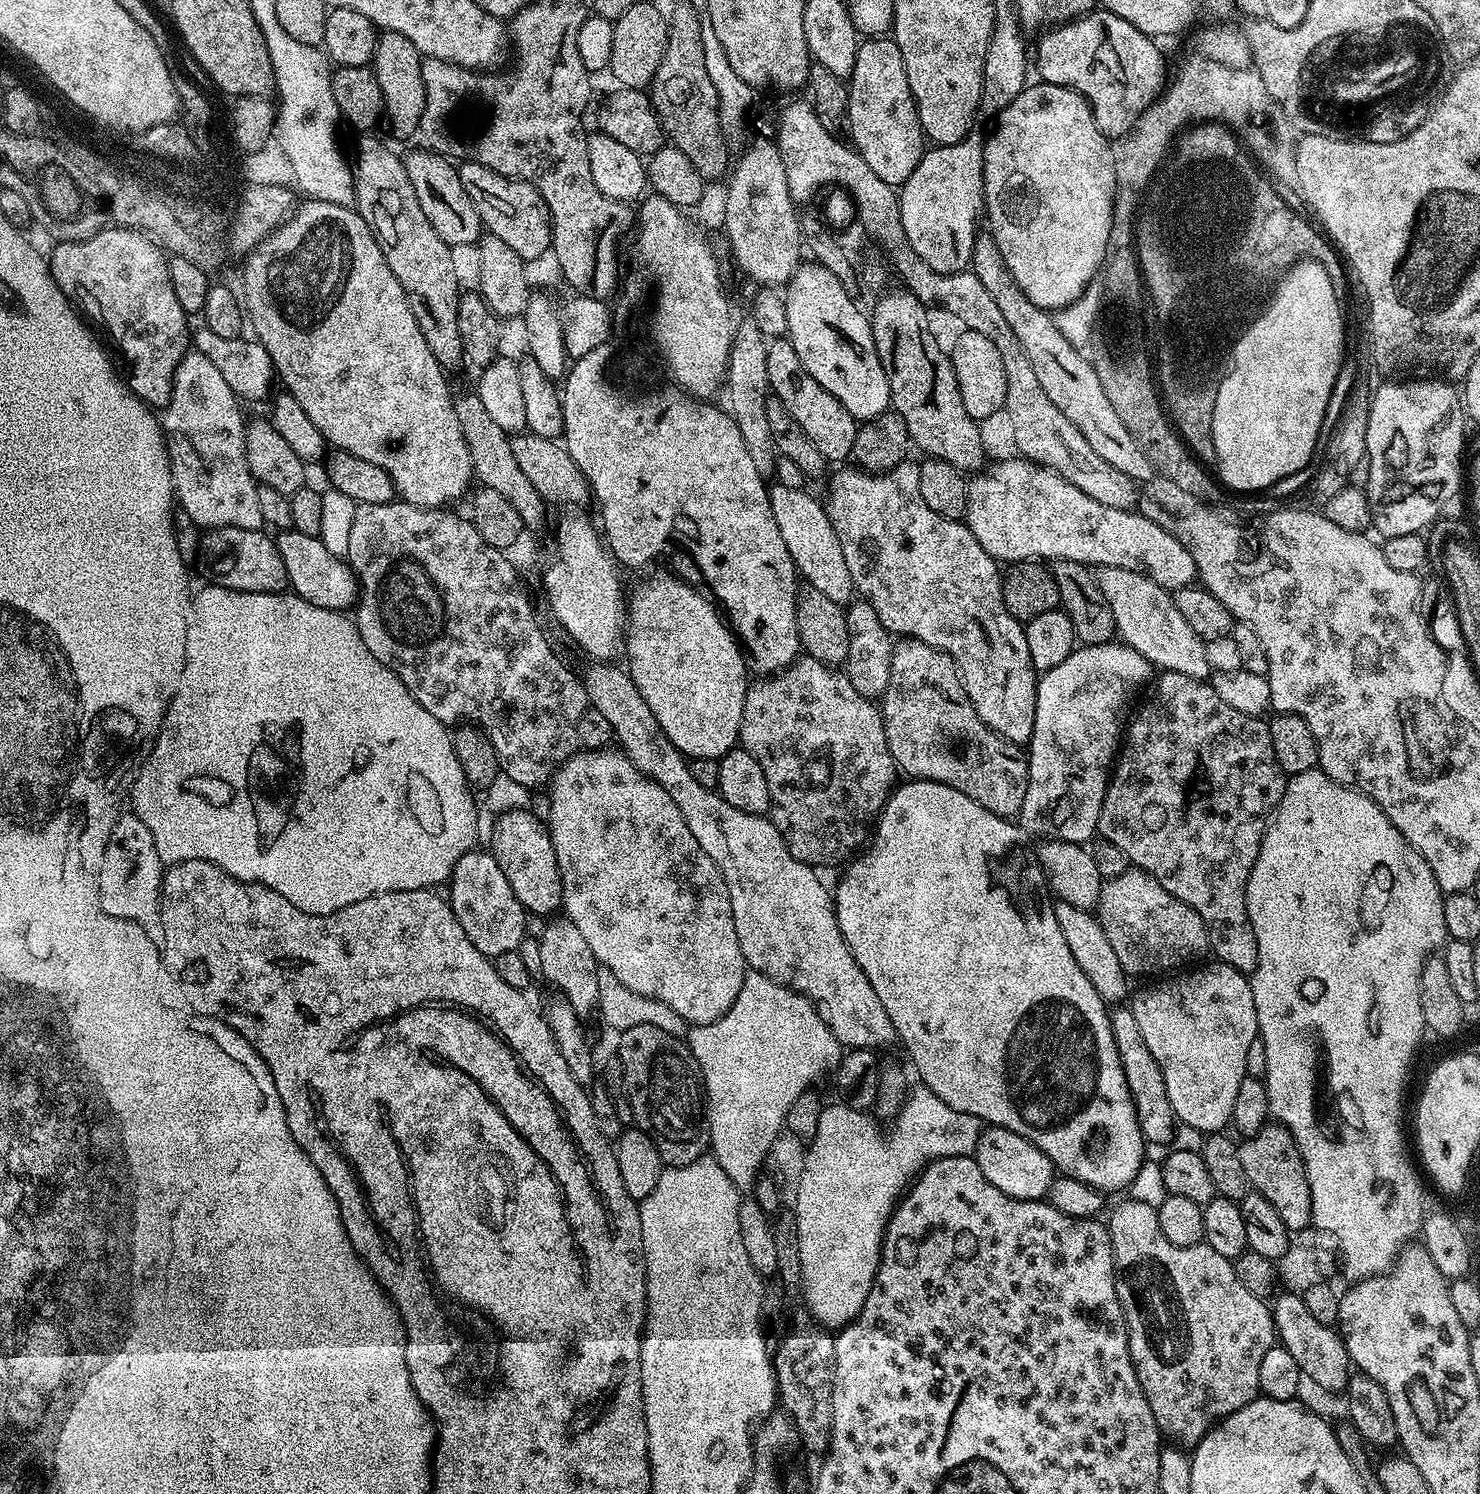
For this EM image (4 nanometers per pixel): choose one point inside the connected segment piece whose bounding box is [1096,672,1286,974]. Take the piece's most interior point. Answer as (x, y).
(1199, 785)

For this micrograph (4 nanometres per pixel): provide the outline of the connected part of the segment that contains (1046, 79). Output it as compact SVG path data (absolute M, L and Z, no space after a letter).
M1093 10L1083 18L1077 18L1071 22L1061 23L1053 32L1048 32L1040 40L1040 49L1034 52L1034 68L1040 71L1039 79L1046 84L1057 84L1063 88L1071 88L1074 92L1079 92L1085 100L1088 101L1092 115L1096 117L1096 124L1100 131L1109 138L1119 138L1125 136L1131 128L1135 128L1140 115L1152 104L1158 96L1161 95L1162 89L1165 87L1164 82L1164 56L1156 49L1157 41L1151 36L1143 36L1134 26L1130 26L1130 22L1126 22L1122 18L1115 16L1113 12L1107 10Z

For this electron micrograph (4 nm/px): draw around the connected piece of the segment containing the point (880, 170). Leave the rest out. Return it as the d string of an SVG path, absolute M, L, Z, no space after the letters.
M868 38L857 47L854 70L848 84L847 131L852 131L851 143L860 157L882 178L882 182L903 186L918 170L926 151L924 127L920 125L920 110L912 97L902 50L892 38Z

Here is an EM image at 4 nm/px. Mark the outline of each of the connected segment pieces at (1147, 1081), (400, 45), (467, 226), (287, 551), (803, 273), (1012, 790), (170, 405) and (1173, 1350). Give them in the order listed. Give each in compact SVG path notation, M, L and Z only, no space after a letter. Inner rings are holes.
M1117 1007L1111 1013L1110 1019L1116 1049L1124 1064L1124 1077L1128 1082L1128 1089L1132 1092L1132 1100L1136 1104L1136 1117L1140 1123L1140 1132L1149 1145L1168 1144L1176 1136L1178 1121L1170 1106L1170 1094L1166 1094L1166 1082L1162 1078L1162 1070L1154 1054L1150 1054L1150 1050L1146 1048L1142 1030L1138 1030L1138 1022L1134 1019L1131 1007Z
M381 31L376 42L374 71L381 86L383 115L388 118L389 130L400 140L414 135L419 128L421 131L426 120L428 95L422 82L422 57L414 42L397 32Z
M423 151L412 152L403 157L404 169L414 186L414 194L418 194L422 214L430 218L430 226L438 230L438 238L442 238L448 245L475 245L482 235L480 215L474 202L470 202L470 194L466 194L466 186L462 186L457 165L439 152Z
M284 530L275 537L274 543L282 562L285 563L288 582L295 595L314 606L329 608L335 612L348 610L348 607L351 609L357 603L356 573L337 553L330 551L319 536L307 536L295 530Z
M815 262L801 263L786 291L788 298L782 302L782 310L788 322L788 336L810 378L814 378L818 386L830 390L830 394L834 394L834 398L838 398L838 402L842 402L842 406L846 406L846 410L855 416L857 421L872 420L889 411L892 395L886 370L878 358L878 350L872 337L872 321L866 312L852 301L853 293L843 288L836 274Z
M900 638L892 649L890 682L882 697L886 742L905 777L933 780L962 790L994 814L1012 818L1026 798L1028 761L1021 745L1012 744L978 718L960 679L955 660L941 648Z
M189 350L180 361L184 368L177 365L180 376L174 374L172 379L176 400L170 397L162 408L164 434L172 432L168 456L176 456L172 483L180 480L180 486L174 490L175 499L184 496L179 507L188 504L184 512L201 529L240 527L261 531L265 522L258 507L258 482L252 477L246 458L246 419L240 413L241 401L226 386L221 372L206 354Z
M1124 1200L1112 1212L1112 1217L1106 1220L1106 1227L1112 1239L1112 1257L1116 1263L1116 1293L1120 1299L1120 1308L1124 1312L1124 1324L1128 1328L1128 1353L1132 1356L1132 1365L1136 1371L1138 1382L1144 1391L1146 1402L1150 1402L1150 1410L1154 1414L1156 1424L1161 1433L1168 1436L1169 1441L1177 1445L1195 1446L1213 1424L1224 1419L1225 1416L1236 1412L1242 1406L1246 1406L1252 1400L1257 1399L1260 1392L1258 1382L1258 1366L1262 1366L1262 1357L1266 1350L1270 1350L1277 1343L1276 1325L1273 1313L1263 1299L1251 1293L1239 1281L1235 1273L1233 1261L1227 1260L1218 1250L1214 1250L1207 1242L1201 1242L1194 1246L1174 1246L1162 1234L1162 1226L1158 1226L1158 1214L1153 1205L1148 1205L1144 1200Z

